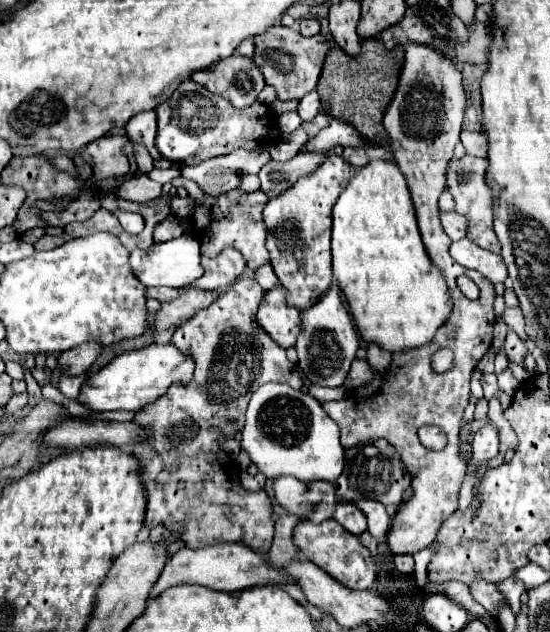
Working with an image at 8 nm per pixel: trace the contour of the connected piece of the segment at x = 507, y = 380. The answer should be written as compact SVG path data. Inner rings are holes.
M507 367L503 373L499 373L497 375L497 381L499 381L499 389L501 391L505 391L507 395L513 395L515 391L517 391L517 387L521 385L517 379L515 379L515 375L511 373L511 369Z

